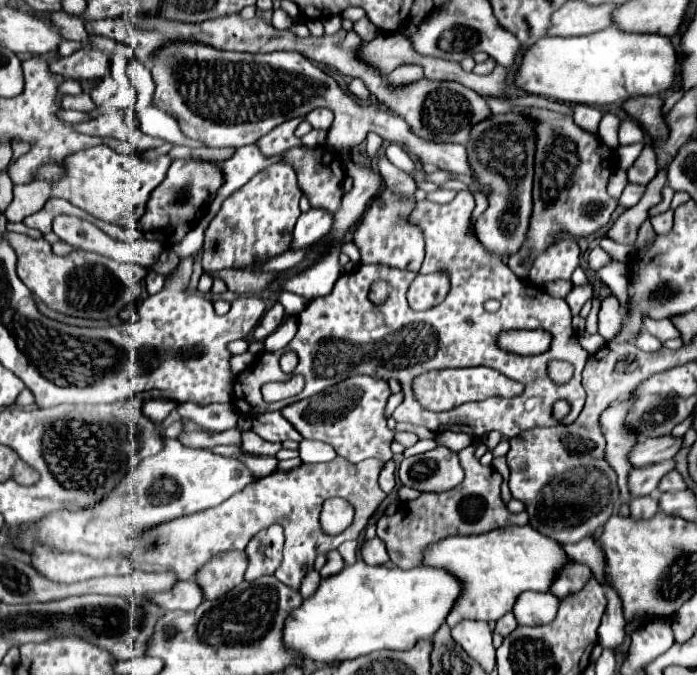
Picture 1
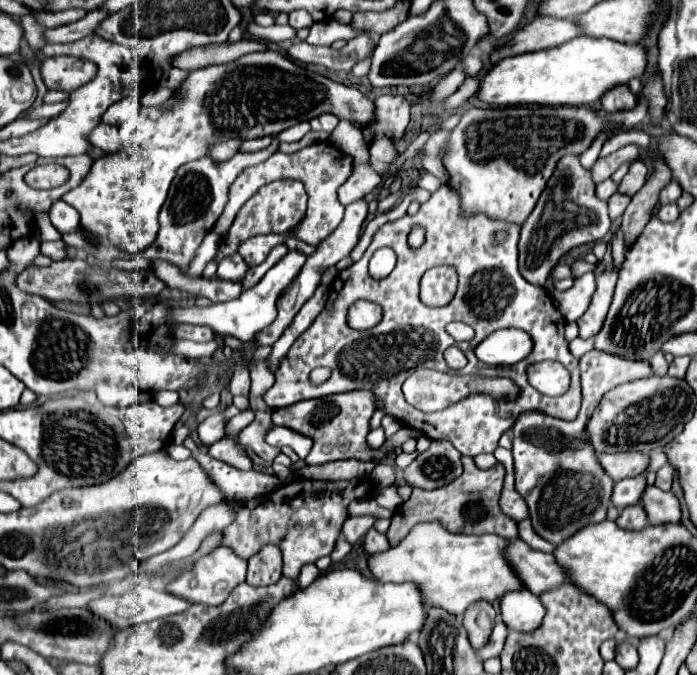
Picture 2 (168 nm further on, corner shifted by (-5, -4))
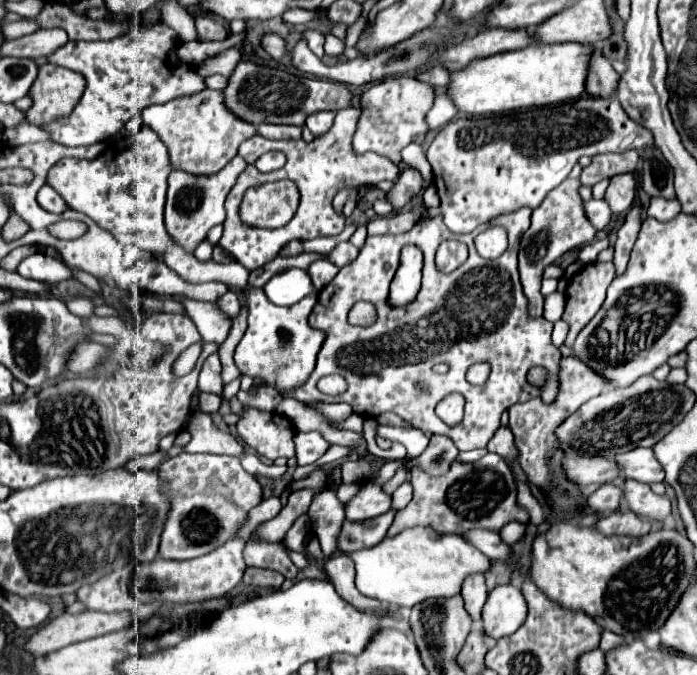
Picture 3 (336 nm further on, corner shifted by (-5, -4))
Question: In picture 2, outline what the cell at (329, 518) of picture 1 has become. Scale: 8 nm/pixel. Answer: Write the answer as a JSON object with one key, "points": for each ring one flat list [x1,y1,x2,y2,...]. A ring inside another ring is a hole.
{"points":[[349,517,343,525,343,537,355,545,371,527,373,527,375,519,373,517]]}

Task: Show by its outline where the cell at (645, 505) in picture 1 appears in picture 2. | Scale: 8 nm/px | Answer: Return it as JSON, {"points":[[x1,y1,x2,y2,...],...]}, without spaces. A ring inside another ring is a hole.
{"points":[[631,505,631,507,625,507,621,511,621,517,617,519,617,525,623,527,623,529,643,529,649,525,649,519,645,517,645,509,641,509,641,505]]}

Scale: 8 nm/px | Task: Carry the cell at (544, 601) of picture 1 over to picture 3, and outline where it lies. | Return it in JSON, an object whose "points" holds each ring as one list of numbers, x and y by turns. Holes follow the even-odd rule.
{"points":[[499,585,489,591,487,601,481,611,483,633,487,639,497,641,509,637,523,625,527,615,527,603,521,591,513,585]]}

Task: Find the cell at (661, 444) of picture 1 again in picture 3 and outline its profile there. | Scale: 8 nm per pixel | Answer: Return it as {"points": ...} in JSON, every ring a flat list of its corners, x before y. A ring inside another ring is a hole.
{"points":[[567,455,563,461,565,475,575,485,591,485,591,483,609,483,617,479,619,465,605,457,589,457,589,455]]}

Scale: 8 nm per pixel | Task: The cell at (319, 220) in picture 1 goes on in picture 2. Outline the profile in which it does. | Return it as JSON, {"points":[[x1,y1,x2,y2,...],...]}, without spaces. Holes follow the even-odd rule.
{"points":[[289,251,277,265,273,265,265,277,251,289,245,289,237,299,227,301,227,303,215,303,215,305,203,305,203,307,177,307,177,313,173,313,177,317,177,321,181,323,195,323,195,325,209,325,215,333,221,335,233,335,237,339,241,339,243,343,253,341,253,337,257,333,261,333,261,329,265,329,267,325,271,325,277,317,277,309,275,309,275,301,277,297,283,293,283,289,297,277,297,273,301,271,303,263,305,263,305,253,301,251]]}

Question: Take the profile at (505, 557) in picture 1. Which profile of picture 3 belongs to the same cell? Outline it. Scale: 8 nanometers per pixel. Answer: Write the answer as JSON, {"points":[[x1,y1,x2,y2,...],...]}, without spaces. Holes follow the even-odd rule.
{"points":[[411,527,395,537,385,537,369,549,353,551,355,585,365,597,379,599,403,609,431,599,453,597,461,591,461,583,471,573,485,573,489,559,469,545,461,535,439,535,429,527]]}

